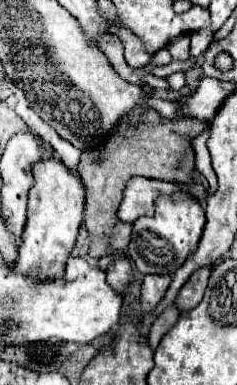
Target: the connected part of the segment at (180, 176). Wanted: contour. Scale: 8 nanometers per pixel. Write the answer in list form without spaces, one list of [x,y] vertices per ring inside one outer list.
[[[136,106],[118,124],[118,128],[108,136],[104,146],[92,152],[84,152],[78,164],[78,174],[86,190],[86,210],[84,224],[92,234],[90,256],[102,258],[114,250],[126,250],[130,242],[132,224],[116,220],[116,208],[122,200],[124,188],[130,178],[144,176],[168,182],[190,184],[196,174],[196,154],[192,142],[206,128],[206,120],[196,118],[162,118],[156,110]]]

